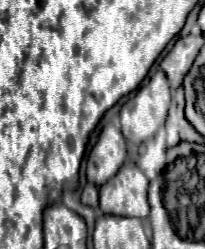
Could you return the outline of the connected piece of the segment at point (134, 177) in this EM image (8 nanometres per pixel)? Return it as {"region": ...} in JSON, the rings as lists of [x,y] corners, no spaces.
{"region":[[[126,160],[124,166],[100,186],[100,210],[116,216],[148,216],[148,178],[132,160]]]}

